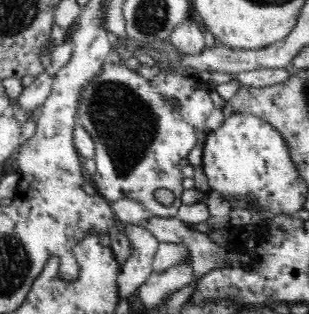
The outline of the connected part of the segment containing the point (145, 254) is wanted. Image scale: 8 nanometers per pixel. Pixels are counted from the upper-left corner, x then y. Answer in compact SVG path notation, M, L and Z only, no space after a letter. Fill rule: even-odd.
M125 223L122 229L130 241L130 256L118 272L118 298L134 294L152 274L151 262L158 250L158 239L144 227Z

